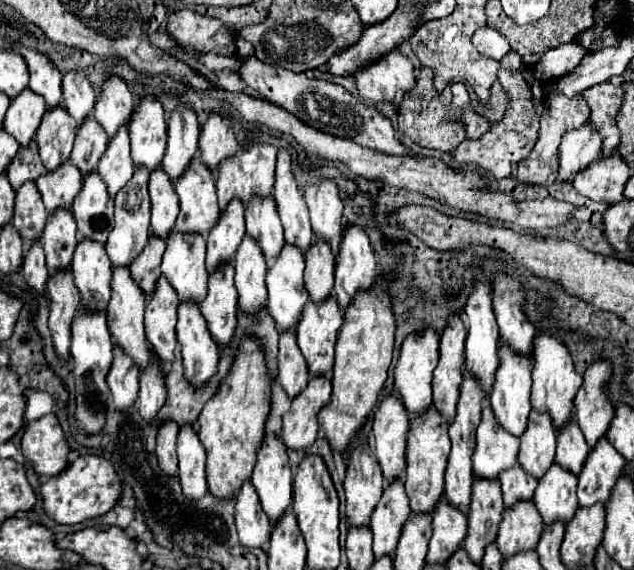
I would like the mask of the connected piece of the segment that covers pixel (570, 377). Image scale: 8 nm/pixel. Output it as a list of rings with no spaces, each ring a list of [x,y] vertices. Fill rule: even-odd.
[[[539,332],[535,336],[531,356],[533,356],[531,406],[539,412],[547,412],[553,418],[555,428],[561,428],[567,422],[567,418],[571,418],[571,414],[575,410],[573,400],[575,400],[575,394],[577,394],[583,380],[575,372],[575,366],[573,366],[573,360],[571,360],[567,346],[559,338],[551,336],[549,332]]]

